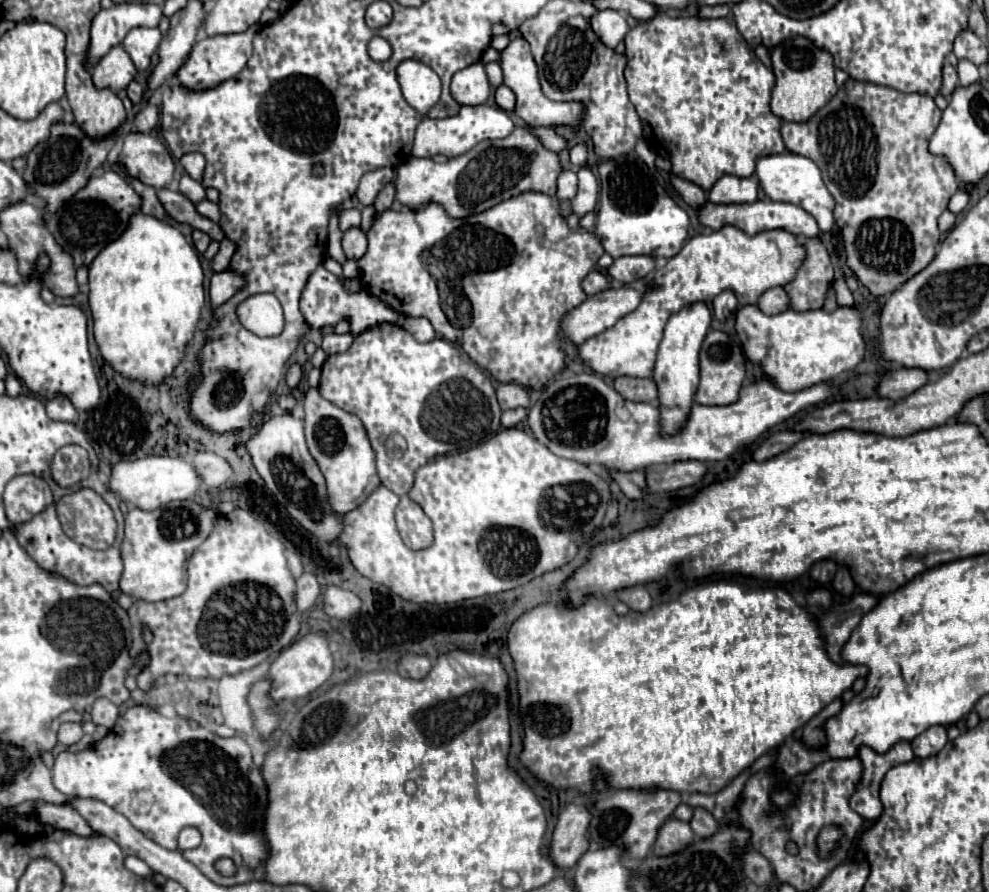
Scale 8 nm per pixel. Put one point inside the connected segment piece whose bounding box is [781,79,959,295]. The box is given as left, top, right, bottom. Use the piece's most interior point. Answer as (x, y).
(870, 141)

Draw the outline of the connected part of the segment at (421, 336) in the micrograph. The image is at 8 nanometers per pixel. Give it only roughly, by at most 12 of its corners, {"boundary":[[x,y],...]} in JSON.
{"boundary":[[401,315],[397,325],[421,343],[435,339],[427,319]]}

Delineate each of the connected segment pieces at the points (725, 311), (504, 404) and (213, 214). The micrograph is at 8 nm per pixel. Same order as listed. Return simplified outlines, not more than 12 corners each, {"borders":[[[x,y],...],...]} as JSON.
{"borders":[[[723,291],[713,299],[719,321],[733,317],[739,309],[737,297]],[[517,383],[497,387],[503,411],[529,407],[527,389]],[[211,201],[195,205],[197,213],[219,221],[219,205]]]}

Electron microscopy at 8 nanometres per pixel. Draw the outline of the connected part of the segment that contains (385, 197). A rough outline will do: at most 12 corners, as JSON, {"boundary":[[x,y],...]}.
{"boundary":[[393,183],[377,195],[373,203],[377,213],[391,209],[395,199]]}

